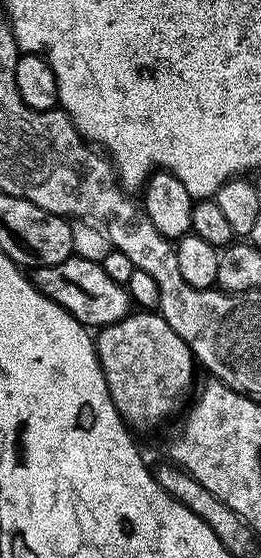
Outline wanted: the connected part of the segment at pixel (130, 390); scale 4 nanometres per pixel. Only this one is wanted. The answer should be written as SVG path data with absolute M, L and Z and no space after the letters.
M131 312L121 322L100 327L95 341L111 400L125 425L134 431L159 425L176 406L184 407L194 393L195 359L191 348L160 313Z

